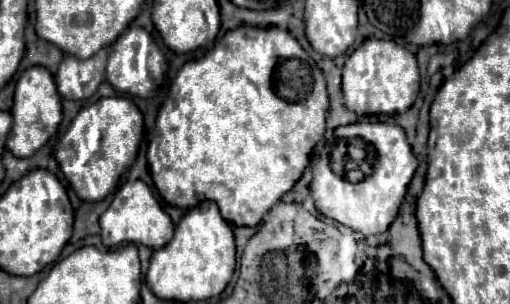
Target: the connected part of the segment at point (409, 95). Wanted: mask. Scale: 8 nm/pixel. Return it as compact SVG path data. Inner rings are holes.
M365 40L343 66L345 106L357 116L401 114L411 108L419 92L417 58L393 40Z

